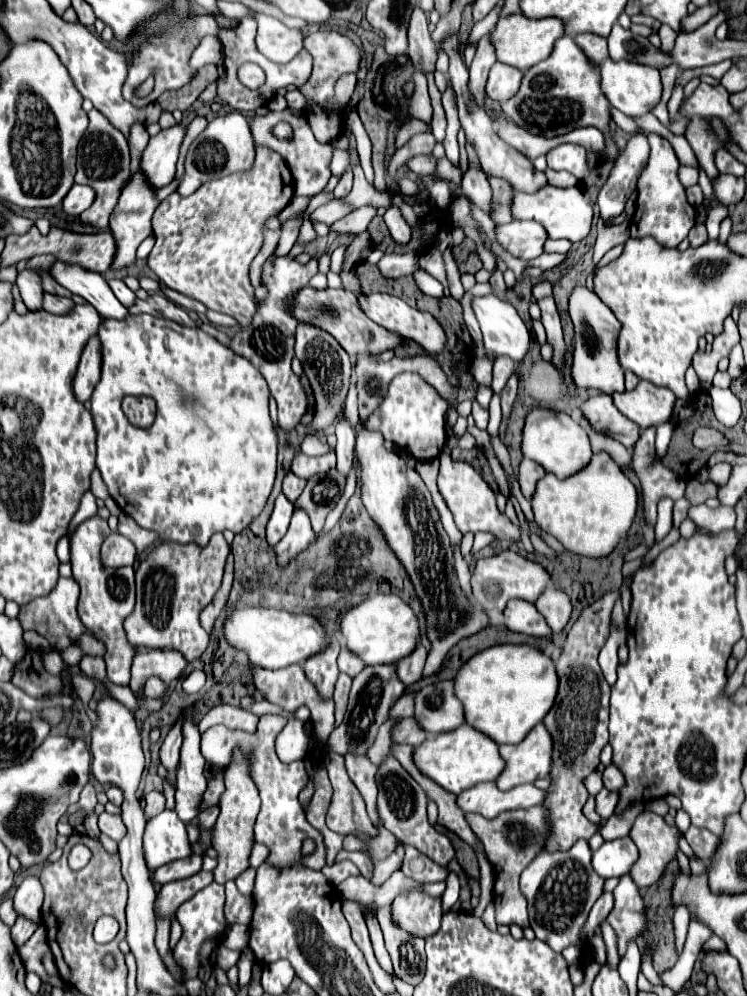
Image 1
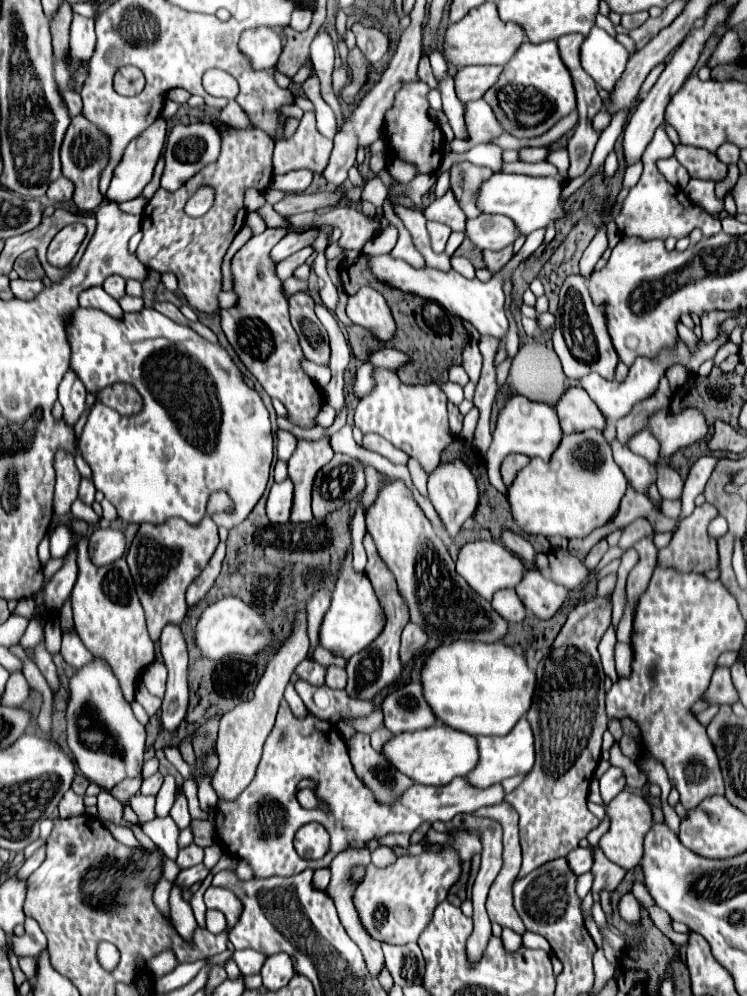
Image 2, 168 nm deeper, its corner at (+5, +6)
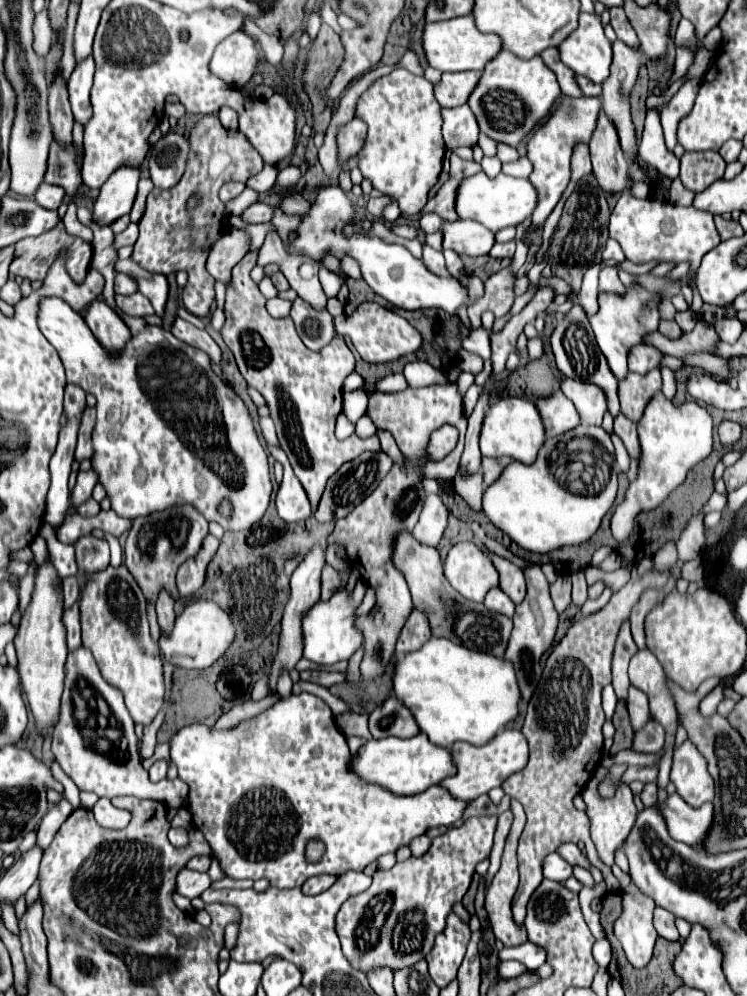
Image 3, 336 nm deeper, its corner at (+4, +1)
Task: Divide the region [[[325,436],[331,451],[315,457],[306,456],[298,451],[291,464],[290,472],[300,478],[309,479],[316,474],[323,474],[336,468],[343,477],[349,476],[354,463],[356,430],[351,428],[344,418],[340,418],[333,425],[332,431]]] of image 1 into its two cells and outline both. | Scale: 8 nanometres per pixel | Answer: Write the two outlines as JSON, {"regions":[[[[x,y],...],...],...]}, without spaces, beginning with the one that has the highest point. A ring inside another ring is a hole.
{"regions":[[[[344,418],[338,419],[332,431],[336,437],[334,451],[336,453],[336,469],[343,477],[349,476],[353,466],[356,430]]],[[[333,431],[325,434],[325,436],[325,441],[331,446],[331,451],[315,457],[306,456],[303,452],[298,451],[291,464],[290,472],[300,476],[300,478],[309,479],[316,474],[323,474],[336,468],[336,453],[334,451],[336,437]]]]}

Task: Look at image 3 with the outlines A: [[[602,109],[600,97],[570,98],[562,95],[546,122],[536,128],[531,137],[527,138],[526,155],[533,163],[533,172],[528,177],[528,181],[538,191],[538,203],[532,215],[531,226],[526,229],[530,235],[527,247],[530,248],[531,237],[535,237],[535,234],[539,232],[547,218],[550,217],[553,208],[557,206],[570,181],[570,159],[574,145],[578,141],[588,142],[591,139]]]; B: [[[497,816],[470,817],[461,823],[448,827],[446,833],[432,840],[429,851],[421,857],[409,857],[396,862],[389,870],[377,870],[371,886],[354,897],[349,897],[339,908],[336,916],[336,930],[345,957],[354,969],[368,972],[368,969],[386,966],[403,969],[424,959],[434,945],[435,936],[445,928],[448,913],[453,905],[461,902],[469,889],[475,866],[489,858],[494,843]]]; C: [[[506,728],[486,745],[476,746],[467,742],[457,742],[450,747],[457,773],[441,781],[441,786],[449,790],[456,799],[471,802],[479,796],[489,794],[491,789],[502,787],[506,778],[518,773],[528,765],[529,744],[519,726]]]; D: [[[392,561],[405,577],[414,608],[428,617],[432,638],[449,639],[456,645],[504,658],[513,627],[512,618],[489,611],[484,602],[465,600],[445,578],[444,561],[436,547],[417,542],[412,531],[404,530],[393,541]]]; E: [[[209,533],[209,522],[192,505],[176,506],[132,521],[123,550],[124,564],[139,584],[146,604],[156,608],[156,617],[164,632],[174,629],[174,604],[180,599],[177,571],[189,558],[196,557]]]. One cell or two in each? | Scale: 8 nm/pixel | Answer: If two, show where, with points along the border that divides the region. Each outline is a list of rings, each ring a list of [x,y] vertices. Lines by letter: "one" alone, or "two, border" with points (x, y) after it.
A: one
B: one
C: one
D: one
E: two, border (175, 601), (163, 589), (157, 595), (155, 606)

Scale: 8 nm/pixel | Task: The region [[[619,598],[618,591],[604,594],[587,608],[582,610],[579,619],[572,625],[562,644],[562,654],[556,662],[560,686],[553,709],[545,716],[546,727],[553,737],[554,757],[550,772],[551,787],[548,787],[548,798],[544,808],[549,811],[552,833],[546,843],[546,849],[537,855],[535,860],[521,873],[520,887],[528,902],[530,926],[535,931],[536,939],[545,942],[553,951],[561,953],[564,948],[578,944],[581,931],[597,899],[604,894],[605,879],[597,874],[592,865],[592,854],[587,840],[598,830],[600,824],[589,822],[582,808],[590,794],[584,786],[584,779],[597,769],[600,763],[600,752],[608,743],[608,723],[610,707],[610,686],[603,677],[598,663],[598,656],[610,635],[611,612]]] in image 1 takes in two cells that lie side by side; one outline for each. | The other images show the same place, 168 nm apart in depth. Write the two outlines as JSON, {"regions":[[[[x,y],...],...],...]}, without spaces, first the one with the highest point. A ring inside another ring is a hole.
{"regions":[[[[612,591],[604,594],[602,598],[599,598],[599,600],[596,600],[593,604],[582,610],[579,619],[572,625],[571,630],[568,631],[569,633],[564,644],[562,644],[563,652],[556,662],[557,674],[560,679],[557,699],[553,709],[549,710],[549,714],[545,716],[542,722],[550,730],[554,745],[553,767],[550,772],[551,787],[547,789],[548,798],[544,804],[544,808],[549,811],[552,829],[545,849],[549,852],[569,850],[577,840],[589,839],[598,830],[600,831],[600,824],[589,822],[582,811],[586,800],[590,797],[584,786],[584,779],[597,769],[600,763],[600,752],[608,743],[609,738],[610,686],[603,677],[598,663],[598,656],[605,643],[608,642],[610,625],[612,624],[611,612],[618,598],[619,592]]],[[[579,839],[569,850],[549,852],[544,850],[521,873],[520,887],[528,902],[530,926],[536,939],[545,942],[553,951],[561,953],[564,948],[578,944],[581,931],[597,899],[604,894],[605,879],[597,874],[592,865],[592,854],[588,839]]]]}

